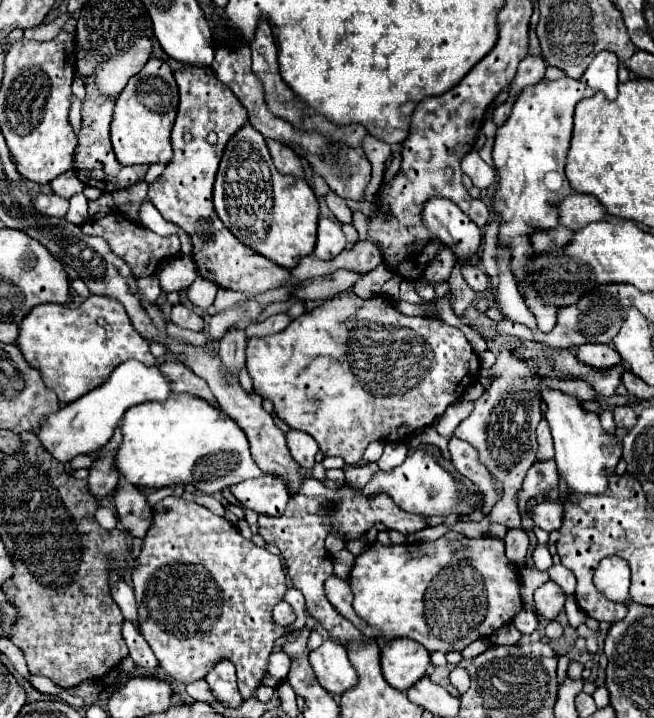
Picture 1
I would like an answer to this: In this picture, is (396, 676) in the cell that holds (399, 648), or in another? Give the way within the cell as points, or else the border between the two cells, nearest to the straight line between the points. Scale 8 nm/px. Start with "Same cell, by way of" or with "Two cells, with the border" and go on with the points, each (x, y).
Same cell, by way of (398, 662)

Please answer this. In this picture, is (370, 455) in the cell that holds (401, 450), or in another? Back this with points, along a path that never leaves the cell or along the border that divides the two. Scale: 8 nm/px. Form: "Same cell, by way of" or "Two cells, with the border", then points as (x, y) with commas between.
Two cells, with the border (377, 462), (381, 458), (381, 455), (383, 454), (385, 443)

